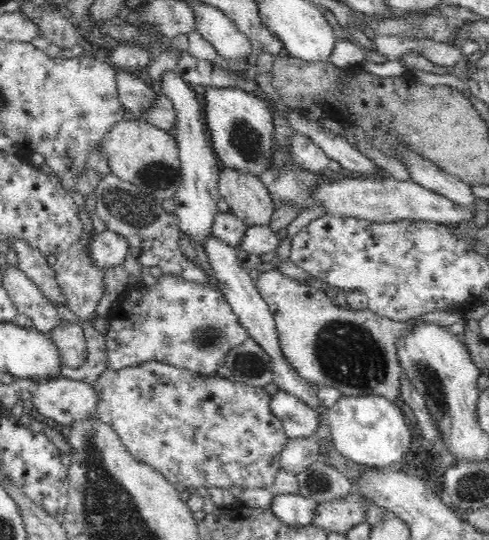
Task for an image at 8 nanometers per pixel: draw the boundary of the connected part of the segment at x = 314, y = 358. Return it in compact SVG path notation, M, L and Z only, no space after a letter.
M272 266L261 268L255 286L268 303L275 318L280 348L296 372L317 388L336 387L349 397L382 396L399 402L403 370L396 350L398 340L416 324L436 322L447 327L466 320L456 311L433 310L410 320L396 321L369 308L345 310L334 305L323 289L297 282Z

